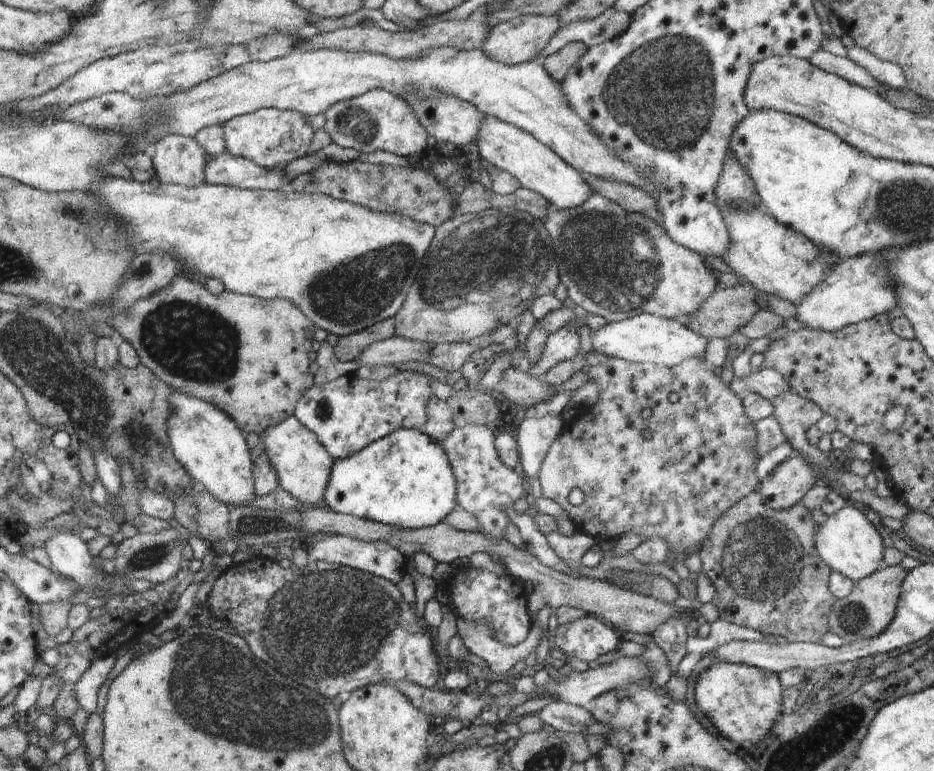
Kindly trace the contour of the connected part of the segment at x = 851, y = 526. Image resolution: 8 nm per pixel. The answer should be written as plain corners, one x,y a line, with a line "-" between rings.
849,502
848,506
833,516
828,516
824,524
817,525
815,549
820,558
831,568
853,583
869,577
884,567
885,547
882,537
864,513

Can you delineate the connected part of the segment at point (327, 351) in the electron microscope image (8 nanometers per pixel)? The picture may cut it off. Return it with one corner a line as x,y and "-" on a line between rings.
327,341
316,344
315,348
318,371
313,375
314,385
323,385
341,376
350,375
362,367
358,359
342,362
336,358
333,347

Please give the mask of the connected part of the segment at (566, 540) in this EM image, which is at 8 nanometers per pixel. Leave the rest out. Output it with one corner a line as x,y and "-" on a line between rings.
576,531
572,535
563,535
561,532
554,532
546,536
550,548
562,558
564,564
572,570
580,568
580,560
591,550
591,546
597,541
591,534

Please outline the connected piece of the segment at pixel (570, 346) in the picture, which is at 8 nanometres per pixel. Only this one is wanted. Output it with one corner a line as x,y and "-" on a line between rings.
576,308
576,316
568,321
560,330
553,332
546,341
540,360
534,365
526,366
533,377
542,378
550,368
564,361
579,361
578,350
580,348
580,322
585,323
586,310

